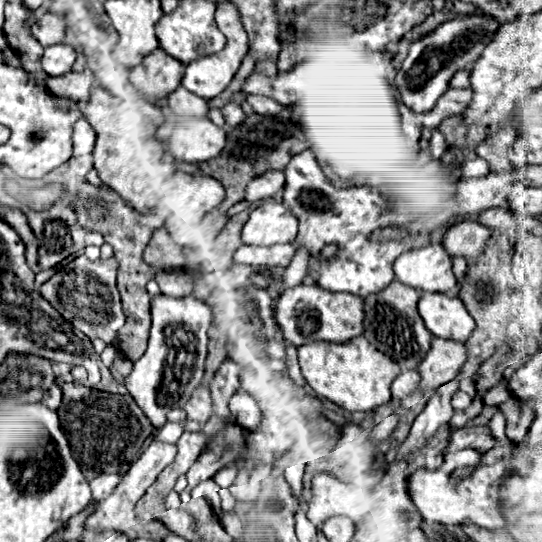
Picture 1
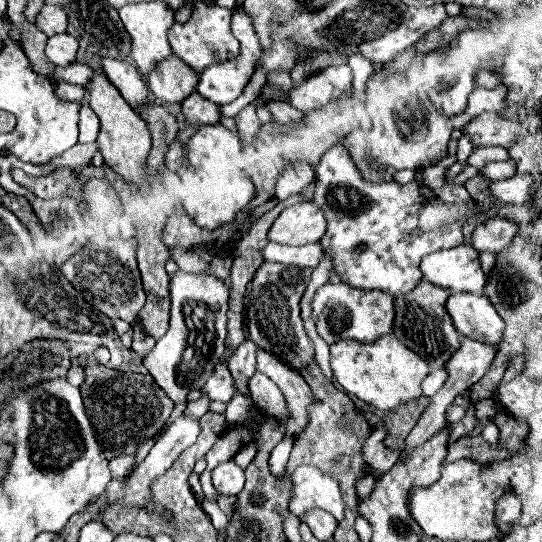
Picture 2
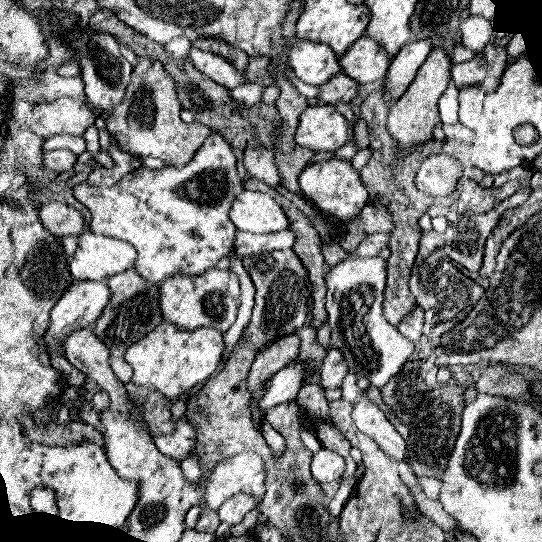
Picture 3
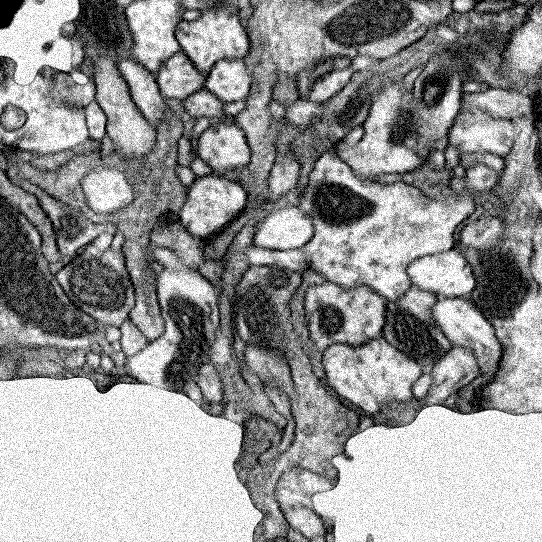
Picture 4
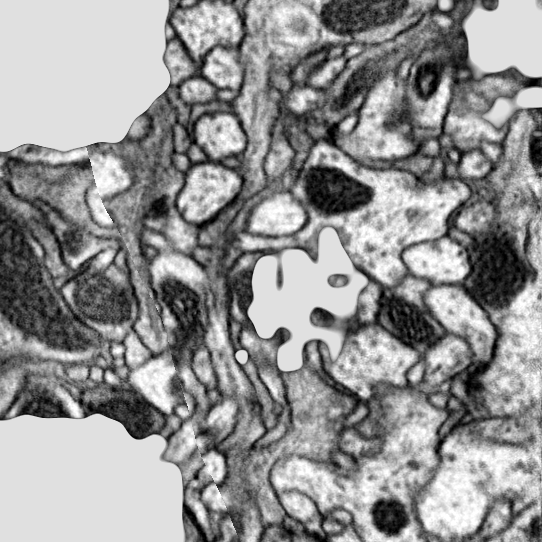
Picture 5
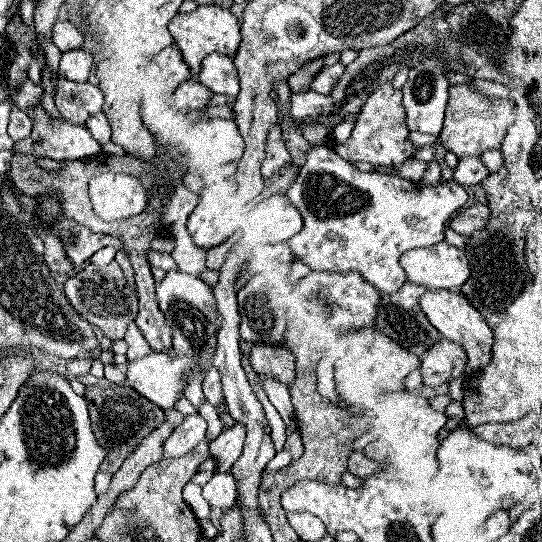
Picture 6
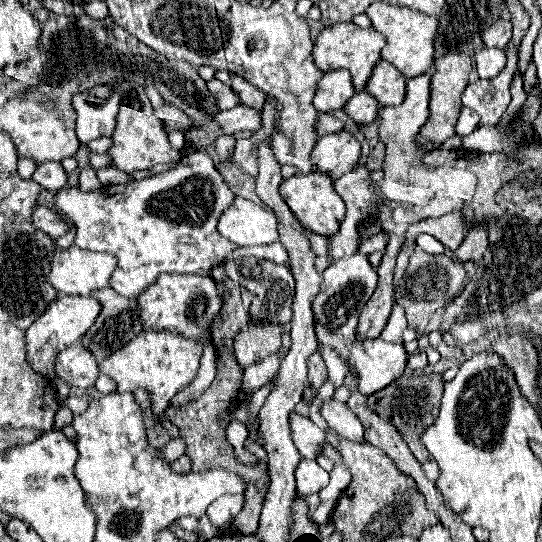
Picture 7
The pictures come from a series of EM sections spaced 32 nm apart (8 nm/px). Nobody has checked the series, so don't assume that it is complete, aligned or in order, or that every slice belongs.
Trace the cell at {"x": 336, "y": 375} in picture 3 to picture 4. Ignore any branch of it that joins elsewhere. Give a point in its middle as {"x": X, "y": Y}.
{"x": 208, "y": 380}

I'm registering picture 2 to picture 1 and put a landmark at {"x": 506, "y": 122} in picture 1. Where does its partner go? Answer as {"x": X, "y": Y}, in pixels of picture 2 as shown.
{"x": 536, "y": 120}

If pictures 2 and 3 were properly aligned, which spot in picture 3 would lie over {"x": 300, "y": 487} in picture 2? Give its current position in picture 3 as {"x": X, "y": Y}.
{"x": 252, "y": 475}

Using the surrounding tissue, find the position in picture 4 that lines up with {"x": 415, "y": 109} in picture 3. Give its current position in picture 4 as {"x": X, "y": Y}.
{"x": 129, "y": 125}

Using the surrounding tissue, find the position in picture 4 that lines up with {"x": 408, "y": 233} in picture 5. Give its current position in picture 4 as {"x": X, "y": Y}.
{"x": 412, "y": 247}

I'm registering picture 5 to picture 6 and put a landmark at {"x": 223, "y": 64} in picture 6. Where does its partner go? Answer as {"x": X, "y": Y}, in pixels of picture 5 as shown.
{"x": 225, "y": 59}

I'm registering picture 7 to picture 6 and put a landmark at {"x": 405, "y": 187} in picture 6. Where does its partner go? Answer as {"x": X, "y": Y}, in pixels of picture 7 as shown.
{"x": 113, "y": 191}

